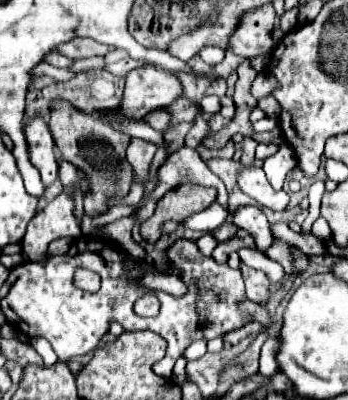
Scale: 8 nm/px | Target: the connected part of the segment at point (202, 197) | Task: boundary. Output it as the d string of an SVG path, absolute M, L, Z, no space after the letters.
M186 184L172 189L164 195L164 199L158 201L158 209L154 211L154 215L152 215L148 221L144 221L144 223L140 225L140 233L142 233L142 237L144 237L148 243L156 243L158 237L160 237L160 225L162 225L164 221L174 219L174 221L182 223L186 217L190 217L190 215L194 215L194 213L206 209L214 199L216 199L216 189L212 187Z

